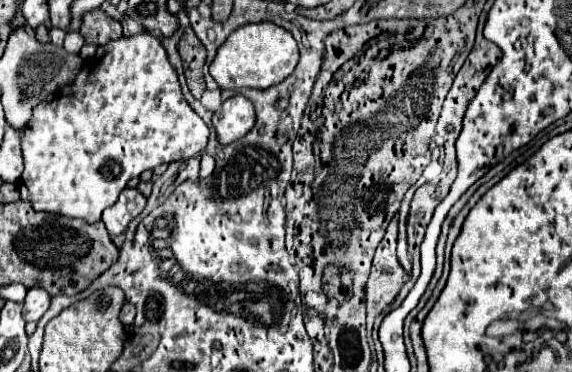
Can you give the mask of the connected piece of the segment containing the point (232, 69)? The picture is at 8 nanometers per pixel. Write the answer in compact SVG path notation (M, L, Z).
M271 22L245 24L237 28L217 50L209 74L223 90L237 88L269 88L283 82L297 66L299 50L295 38L281 26Z

